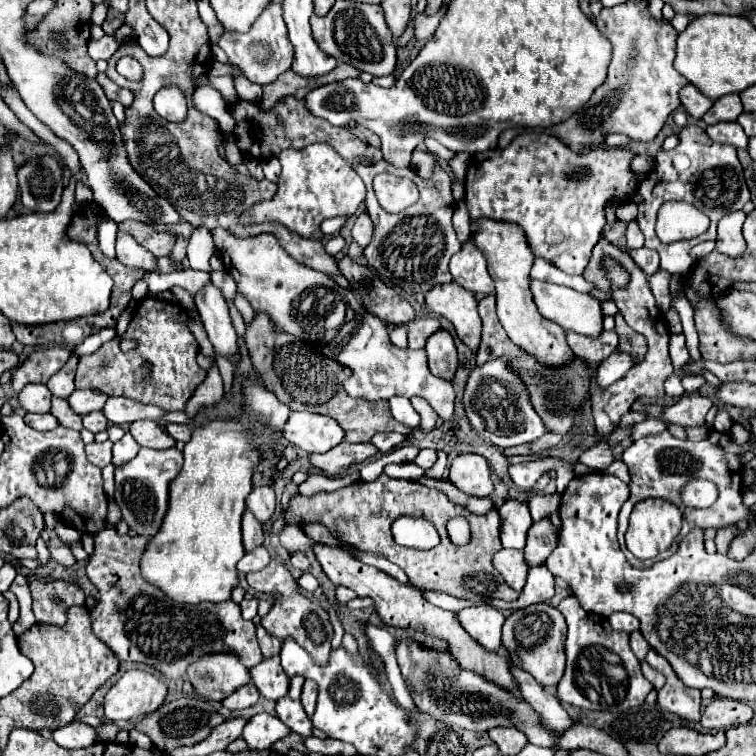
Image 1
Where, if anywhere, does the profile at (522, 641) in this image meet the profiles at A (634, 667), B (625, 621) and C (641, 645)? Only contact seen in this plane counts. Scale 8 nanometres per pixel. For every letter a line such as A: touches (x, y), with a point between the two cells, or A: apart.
A: touches (564, 643)
B: apart
C: apart

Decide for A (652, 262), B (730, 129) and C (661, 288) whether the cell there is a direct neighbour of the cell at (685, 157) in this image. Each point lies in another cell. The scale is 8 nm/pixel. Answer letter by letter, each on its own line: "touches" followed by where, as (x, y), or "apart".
A: touches (656, 252)
B: touches (719, 142)
C: touches (666, 270)

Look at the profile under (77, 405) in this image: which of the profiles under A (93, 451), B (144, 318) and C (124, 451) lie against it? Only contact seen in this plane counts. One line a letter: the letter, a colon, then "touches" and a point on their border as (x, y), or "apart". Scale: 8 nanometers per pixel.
A: apart
B: touches (93, 389)
C: apart

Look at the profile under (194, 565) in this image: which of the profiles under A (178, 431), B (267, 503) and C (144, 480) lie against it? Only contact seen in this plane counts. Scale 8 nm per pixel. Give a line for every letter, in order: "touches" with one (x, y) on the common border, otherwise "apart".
A: touches (191, 435)
B: touches (247, 496)
C: touches (168, 495)

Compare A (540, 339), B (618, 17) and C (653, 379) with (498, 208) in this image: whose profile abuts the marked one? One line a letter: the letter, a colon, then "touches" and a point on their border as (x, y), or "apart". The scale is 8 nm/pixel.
A: touches (514, 222)
B: touches (566, 145)
C: touches (590, 255)

